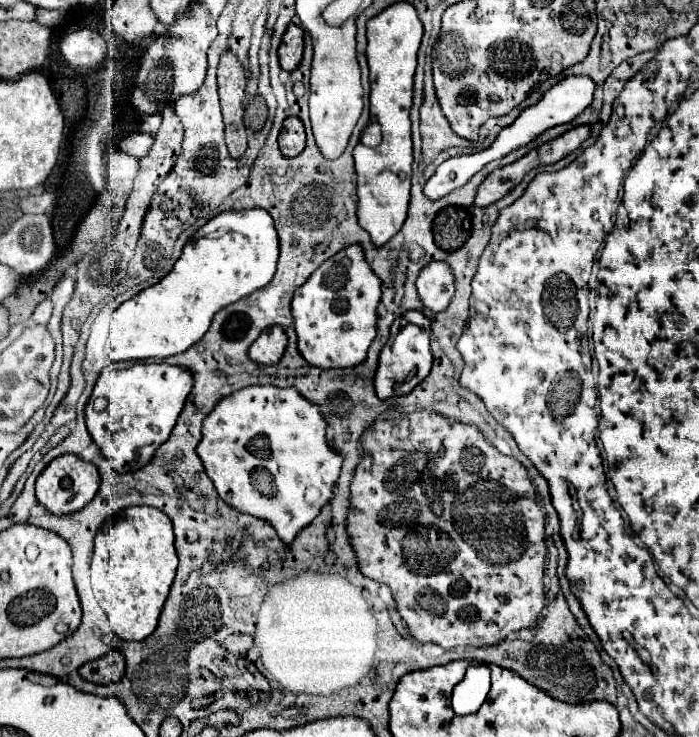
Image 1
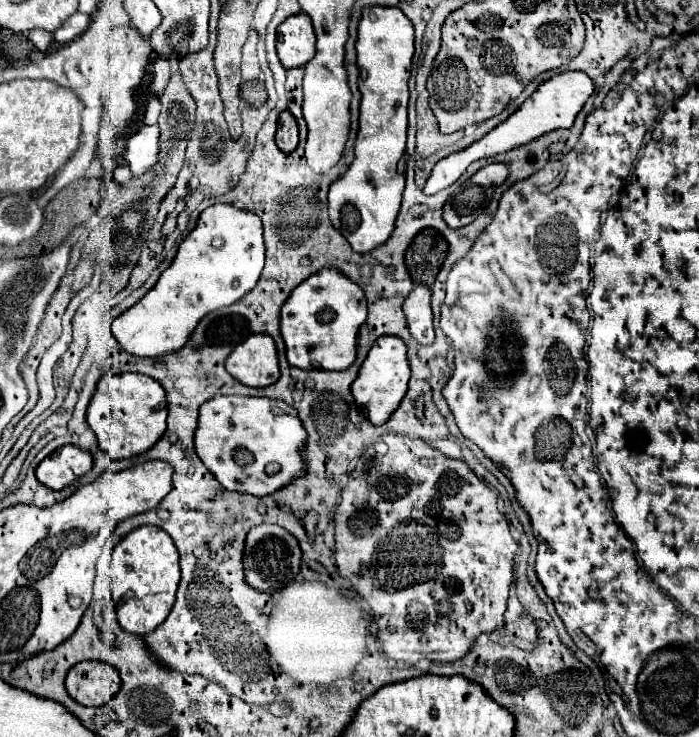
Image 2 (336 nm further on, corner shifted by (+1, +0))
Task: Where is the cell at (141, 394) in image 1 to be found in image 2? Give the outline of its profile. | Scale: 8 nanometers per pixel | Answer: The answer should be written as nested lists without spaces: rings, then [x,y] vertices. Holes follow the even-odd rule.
[[[122,373],[104,375],[90,399],[86,419],[96,433],[100,447],[112,459],[128,459],[152,449],[166,429],[166,391],[148,375]]]

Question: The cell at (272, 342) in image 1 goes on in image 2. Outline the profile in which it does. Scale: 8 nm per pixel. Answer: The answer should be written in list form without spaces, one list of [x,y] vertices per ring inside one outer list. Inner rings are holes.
[[[256,333],[236,345],[226,359],[228,373],[242,385],[268,387],[280,379],[278,353],[272,337]]]

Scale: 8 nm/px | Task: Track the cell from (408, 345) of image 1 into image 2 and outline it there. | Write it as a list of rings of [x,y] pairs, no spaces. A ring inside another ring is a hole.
[[[392,335],[378,337],[378,341],[372,345],[366,361],[360,367],[356,381],[352,383],[354,401],[370,423],[380,425],[390,419],[390,415],[396,411],[396,407],[400,405],[400,401],[406,395],[410,375],[412,375],[412,369],[408,365],[404,341],[400,341],[400,337],[392,337]]]

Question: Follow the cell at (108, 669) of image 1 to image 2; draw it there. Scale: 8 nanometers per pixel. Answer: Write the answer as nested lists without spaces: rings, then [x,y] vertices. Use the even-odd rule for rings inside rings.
[[[84,661],[74,665],[66,677],[66,689],[82,705],[104,705],[120,689],[120,675],[114,665]]]

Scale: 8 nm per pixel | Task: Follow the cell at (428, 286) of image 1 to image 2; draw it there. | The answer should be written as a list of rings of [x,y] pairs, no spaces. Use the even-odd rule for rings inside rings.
[[[414,285],[414,289],[404,301],[404,315],[408,321],[408,329],[420,345],[430,345],[434,341],[430,299],[432,291],[426,285]]]

